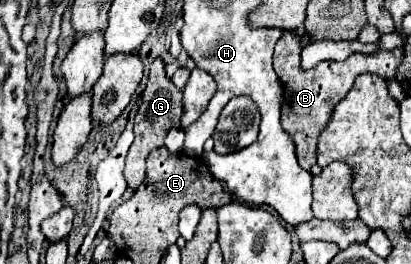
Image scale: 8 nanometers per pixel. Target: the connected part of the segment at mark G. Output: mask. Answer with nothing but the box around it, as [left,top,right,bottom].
[124,57,184,191]

